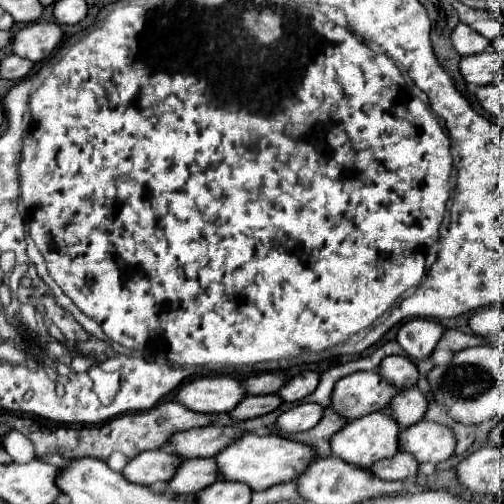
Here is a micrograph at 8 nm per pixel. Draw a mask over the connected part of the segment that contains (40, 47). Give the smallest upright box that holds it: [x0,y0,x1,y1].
[13,23,63,63]

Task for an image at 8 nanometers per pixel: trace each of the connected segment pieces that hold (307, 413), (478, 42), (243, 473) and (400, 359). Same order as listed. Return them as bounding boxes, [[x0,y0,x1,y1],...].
[[279,403,323,433],[451,23,489,57],[215,433,317,491],[383,355,419,389]]

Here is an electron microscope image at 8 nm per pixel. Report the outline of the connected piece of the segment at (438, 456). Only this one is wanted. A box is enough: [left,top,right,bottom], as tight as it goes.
[399,421,455,463]

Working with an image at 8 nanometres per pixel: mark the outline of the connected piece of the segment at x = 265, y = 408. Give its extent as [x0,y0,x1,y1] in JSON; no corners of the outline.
[231,393,281,421]

